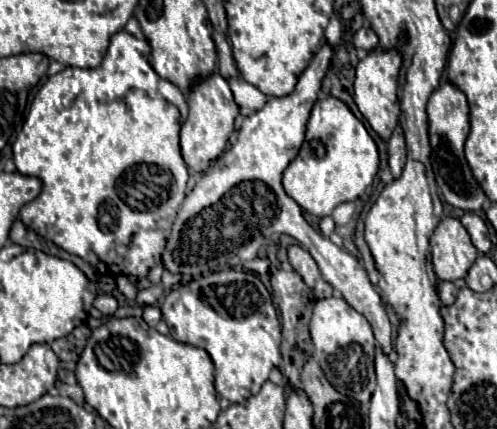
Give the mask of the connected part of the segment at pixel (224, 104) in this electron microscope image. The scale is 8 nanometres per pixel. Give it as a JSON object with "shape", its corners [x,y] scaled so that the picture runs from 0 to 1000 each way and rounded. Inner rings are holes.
{"shape":[[[431,168],[423,182],[398,191],[382,210],[378,247],[382,247],[378,280],[366,289],[362,303],[366,368],[386,401],[410,406],[423,396],[427,378],[435,378],[459,345],[463,312],[471,308],[471,280],[479,270],[479,242],[467,228],[467,210],[459,191],[443,177],[443,168]]]}

